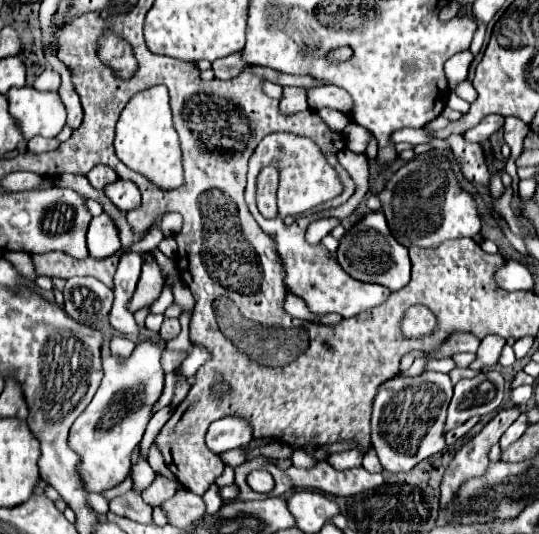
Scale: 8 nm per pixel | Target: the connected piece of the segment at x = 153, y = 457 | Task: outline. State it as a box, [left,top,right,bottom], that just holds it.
[149,444,183,490]

